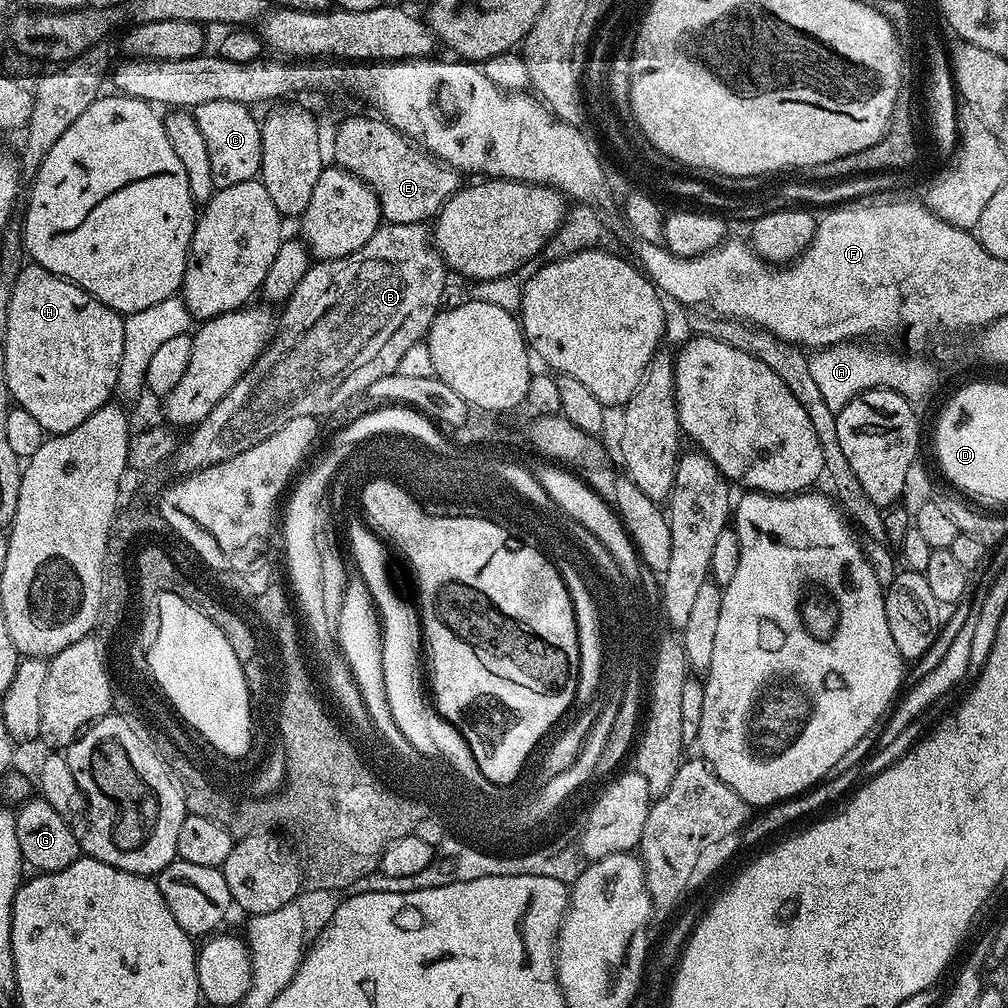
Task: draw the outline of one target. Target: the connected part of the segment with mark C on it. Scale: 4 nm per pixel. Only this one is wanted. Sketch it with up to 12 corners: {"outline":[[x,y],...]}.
{"outline":[[238,102],[194,110],[217,190],[259,177],[261,121]]}

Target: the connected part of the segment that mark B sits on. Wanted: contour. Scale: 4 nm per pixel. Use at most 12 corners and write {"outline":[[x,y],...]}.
{"outline":[[424,224],[316,260],[187,474],[323,418],[427,337],[449,269]]}

